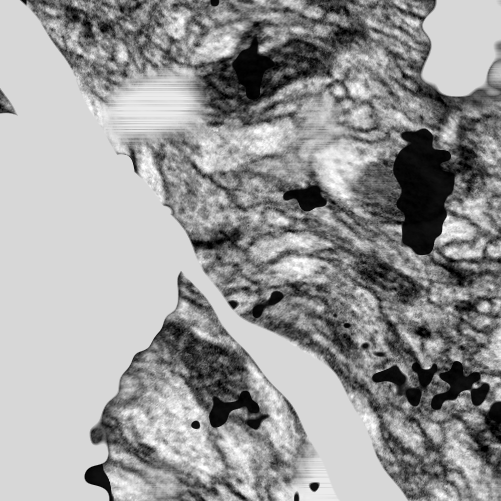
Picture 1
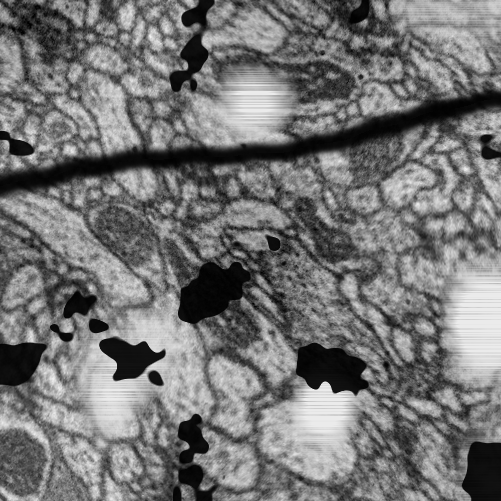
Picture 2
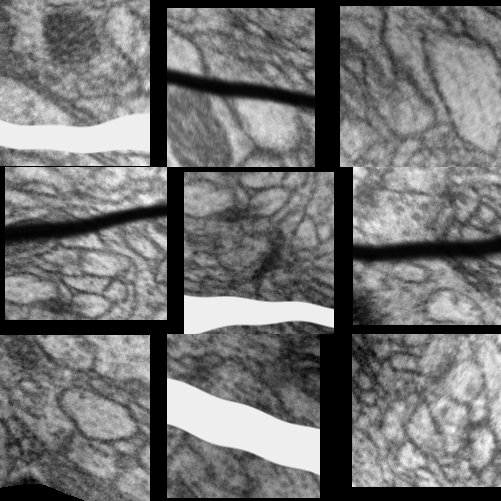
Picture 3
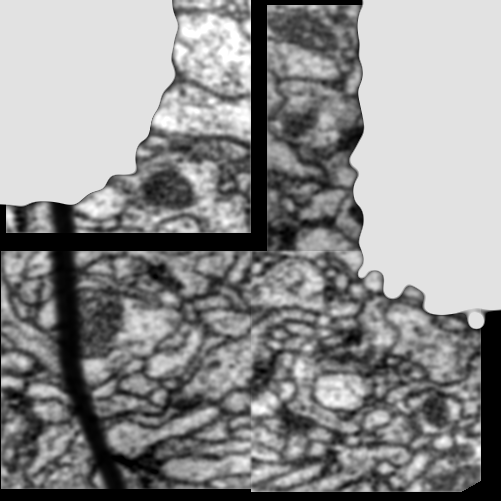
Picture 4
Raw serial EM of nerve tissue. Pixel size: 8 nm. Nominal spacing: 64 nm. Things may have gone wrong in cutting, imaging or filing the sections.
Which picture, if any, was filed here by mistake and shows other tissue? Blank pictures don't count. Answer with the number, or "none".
none

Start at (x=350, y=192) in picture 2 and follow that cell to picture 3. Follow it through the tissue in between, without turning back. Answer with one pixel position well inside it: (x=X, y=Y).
(x=66, y=258)

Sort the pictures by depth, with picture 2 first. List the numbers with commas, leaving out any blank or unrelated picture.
2, 1, 4, 3

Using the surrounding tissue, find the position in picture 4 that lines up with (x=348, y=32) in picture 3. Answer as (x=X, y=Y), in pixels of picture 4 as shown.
(x=198, y=31)

